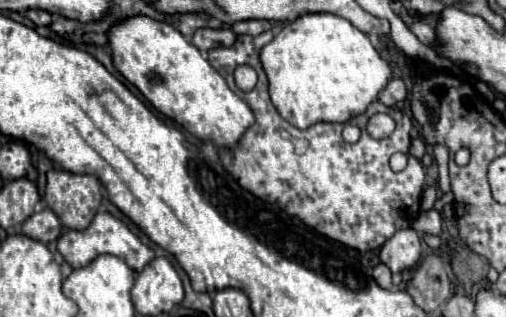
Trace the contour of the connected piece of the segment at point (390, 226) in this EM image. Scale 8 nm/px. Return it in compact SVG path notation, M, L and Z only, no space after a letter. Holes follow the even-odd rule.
M264 31L256 37L236 35L232 47L218 47L208 51L210 65L226 79L228 87L238 97L246 99L256 115L254 127L246 131L234 151L218 151L222 165L226 171L230 171L242 189L250 191L266 203L280 205L288 215L296 215L318 233L358 251L382 247L384 241L388 241L398 231L398 217L416 217L424 191L424 169L416 157L410 157L406 169L400 173L394 173L388 165L396 151L408 151L410 147L410 117L398 109L374 101L362 115L354 117L354 125L358 125L362 131L358 143L354 145L342 139L342 123L316 123L306 131L290 125L286 119L282 119L268 97L268 81L258 59L260 49L270 43L272 37L272 31ZM238 65L250 65L258 73L258 83L248 93L234 85L232 73ZM380 111L394 117L396 131L386 139L372 139L366 131L366 123L374 113Z

